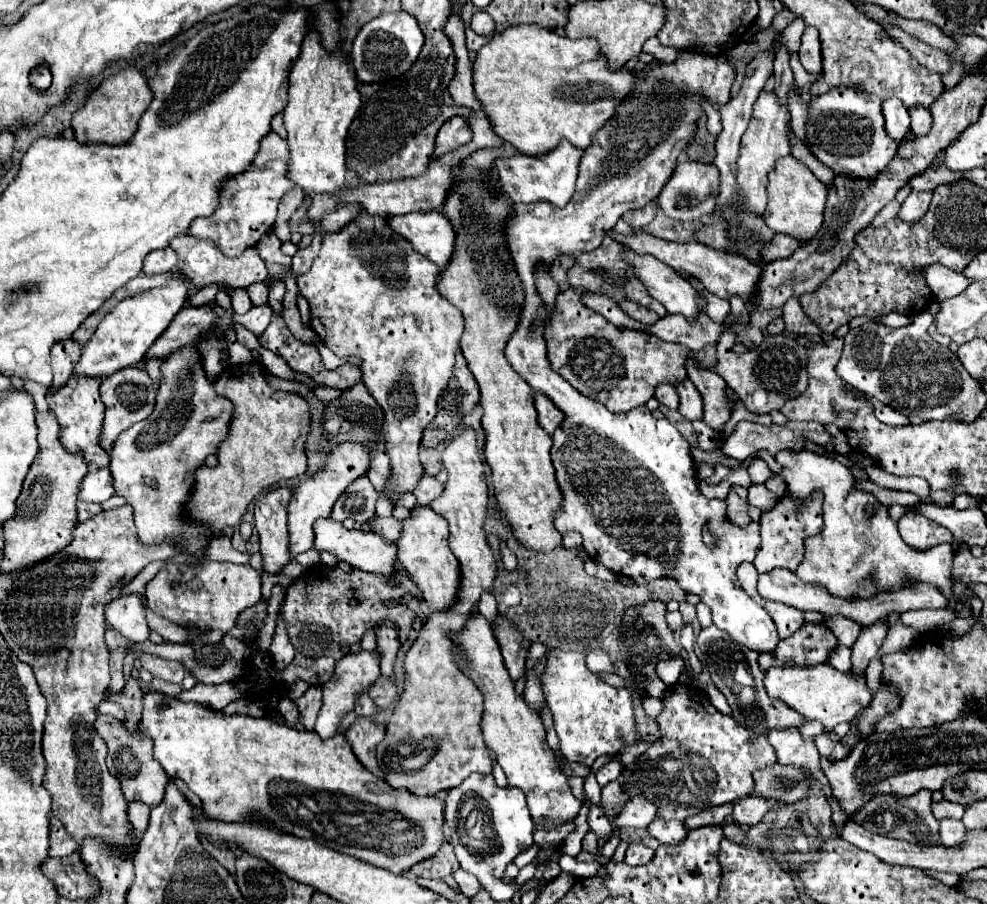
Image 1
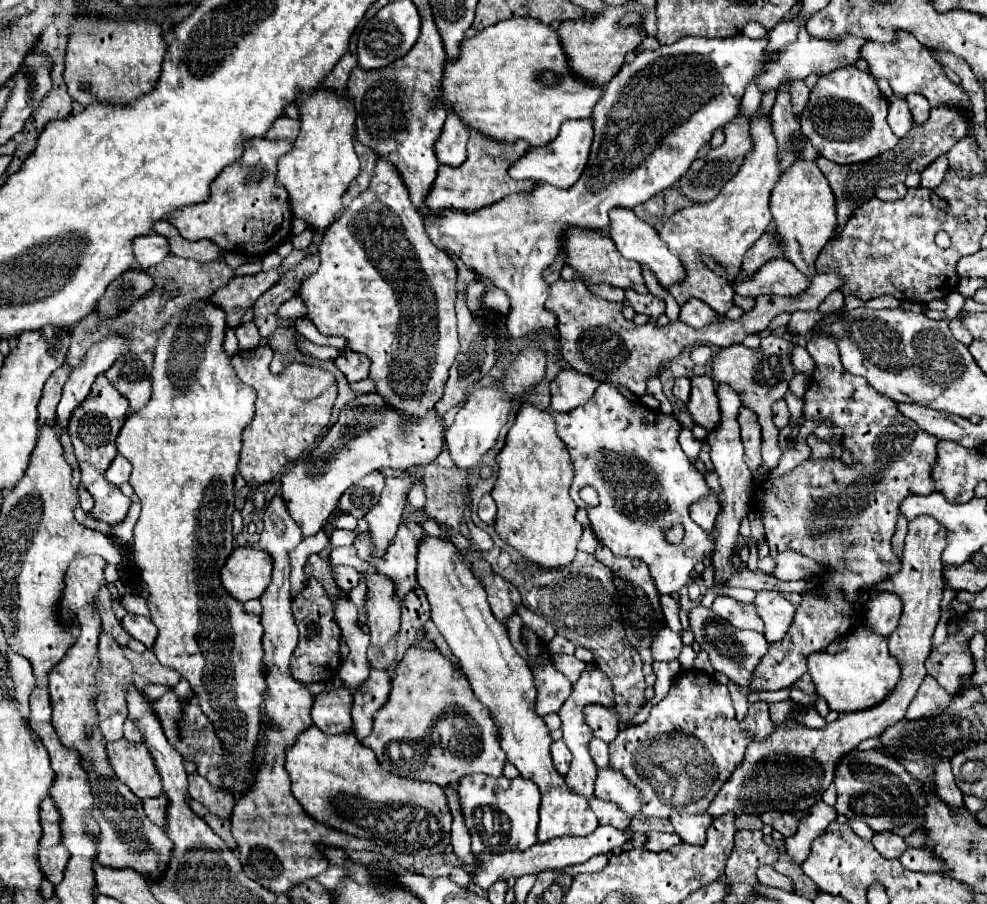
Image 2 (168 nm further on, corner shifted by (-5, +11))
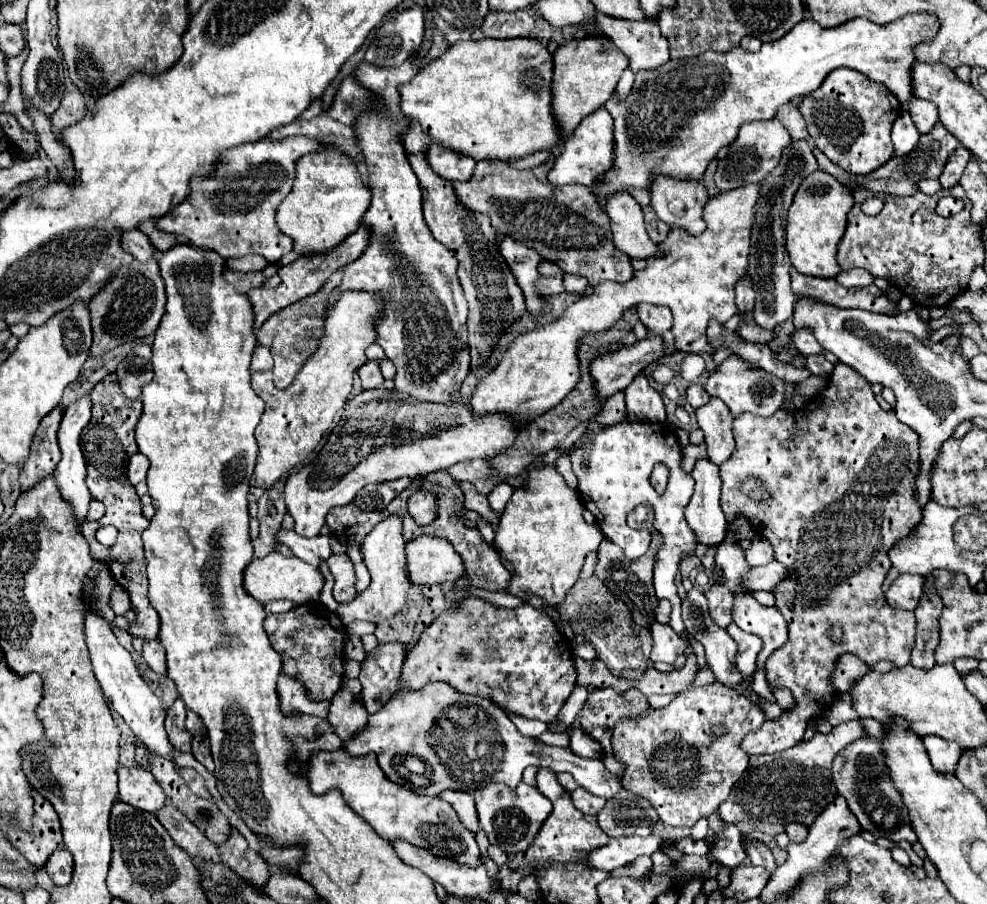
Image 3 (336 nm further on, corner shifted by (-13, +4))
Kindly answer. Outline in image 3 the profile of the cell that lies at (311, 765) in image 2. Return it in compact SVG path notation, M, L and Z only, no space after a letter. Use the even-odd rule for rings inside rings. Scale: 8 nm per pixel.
M343 746L333 752L315 752L307 762L307 782L313 794L339 790L343 800L351 804L351 810L357 812L379 836L387 838L389 842L409 840L419 848L435 850L435 854L453 858L459 864L477 864L481 856L475 834L467 832L459 824L459 818L445 800L419 796L391 782L379 768L375 754L353 756Z

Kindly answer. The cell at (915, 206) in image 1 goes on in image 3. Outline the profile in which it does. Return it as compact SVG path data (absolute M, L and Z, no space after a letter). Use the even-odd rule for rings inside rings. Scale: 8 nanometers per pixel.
M957 148L951 156L949 156L949 162L945 164L941 176L939 176L939 182L943 188L951 188L959 182L965 166L967 166L967 160L971 158L971 152L967 148Z

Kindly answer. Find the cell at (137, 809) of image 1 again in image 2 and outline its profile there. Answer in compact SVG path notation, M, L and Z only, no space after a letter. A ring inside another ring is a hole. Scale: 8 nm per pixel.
M165 793L161 797L155 797L155 799L145 799L143 809L145 809L145 815L155 825L165 829L165 825L167 825L167 795Z

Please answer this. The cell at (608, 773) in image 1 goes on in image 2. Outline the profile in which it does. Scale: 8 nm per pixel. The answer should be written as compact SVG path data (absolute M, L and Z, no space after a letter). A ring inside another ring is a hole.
M591 739L589 753L591 753L591 759L595 761L597 767L609 767L609 747L607 747L607 743L603 743L599 739Z

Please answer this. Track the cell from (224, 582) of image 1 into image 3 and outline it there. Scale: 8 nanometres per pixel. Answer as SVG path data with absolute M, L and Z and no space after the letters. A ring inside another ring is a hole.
M271 552L265 558L253 558L253 562L249 562L245 572L243 572L245 592L261 604L267 604L271 600L293 600L297 604L317 602L319 592L323 588L323 582L325 580L315 566L311 566L311 564L307 564L295 556L285 558L279 552Z

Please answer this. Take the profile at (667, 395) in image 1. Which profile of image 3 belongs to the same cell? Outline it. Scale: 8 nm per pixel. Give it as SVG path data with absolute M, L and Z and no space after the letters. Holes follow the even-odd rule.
M691 384L691 386L687 388L687 402L689 402L693 408L699 408L699 406L707 404L709 398L711 398L711 396L709 396L709 394L705 392L705 388L699 386L699 384Z

